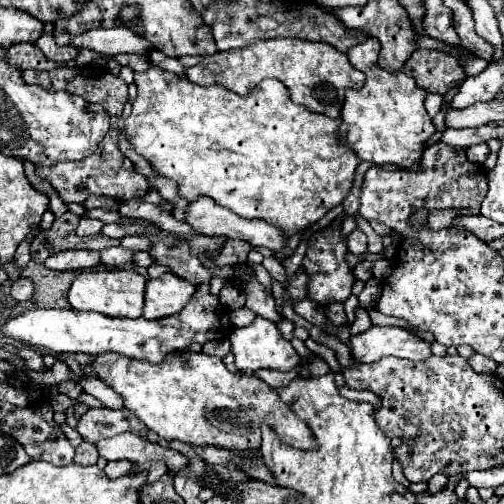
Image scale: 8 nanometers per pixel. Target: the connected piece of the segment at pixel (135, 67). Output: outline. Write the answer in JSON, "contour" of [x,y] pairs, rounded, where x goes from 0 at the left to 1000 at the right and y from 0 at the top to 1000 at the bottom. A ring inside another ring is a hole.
{"contour":[[[236,107],[228,115],[232,115],[232,123],[240,131],[256,131],[264,143],[288,143],[300,131],[296,115],[292,111],[276,111],[276,107]]]}

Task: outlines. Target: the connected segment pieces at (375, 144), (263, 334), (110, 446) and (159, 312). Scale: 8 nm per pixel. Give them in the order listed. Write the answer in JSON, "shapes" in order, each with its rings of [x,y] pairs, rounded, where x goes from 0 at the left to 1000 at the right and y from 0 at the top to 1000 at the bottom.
{"shapes":[[[[732,71],[720,87],[700,91],[688,103],[692,123],[724,143],[724,167],[716,175],[685,179],[685,206],[677,218],[681,246],[673,254],[681,286],[688,286],[716,317],[732,317],[748,329],[788,325],[808,337],[831,337],[839,286],[863,266],[863,250],[843,218],[843,179],[831,179],[823,159],[800,143],[768,143],[752,135],[752,79]]],[[[506,627],[506,635],[494,647],[470,651],[458,659],[454,667],[458,675],[458,698],[466,702],[466,726],[470,734],[514,734],[514,730],[542,730],[542,734],[581,734],[593,726],[597,710],[593,702],[581,694],[581,687],[562,671],[562,663],[554,659],[550,643]]],[[[244,857],[224,869],[196,873],[188,885],[196,893],[196,905],[204,905],[208,913],[256,913],[268,921],[323,913],[335,925],[335,933],[343,933],[343,925],[355,925],[359,937],[371,921],[371,909],[359,905],[355,897],[319,889],[315,881],[300,881],[264,857]]],[[[331,540],[308,556],[292,556],[288,571],[288,607],[284,631],[327,631],[355,619],[375,591],[383,587],[387,567],[371,563],[367,556],[351,552],[347,544]]]]}

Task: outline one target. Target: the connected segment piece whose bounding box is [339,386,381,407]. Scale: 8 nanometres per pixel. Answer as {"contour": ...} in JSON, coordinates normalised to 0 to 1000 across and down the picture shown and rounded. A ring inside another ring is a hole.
{"contour":[[[681,766],[681,770],[673,770],[677,774],[677,782],[685,786],[685,790],[692,790],[692,794],[712,794],[712,798],[730,798],[740,806],[752,806],[754,790],[736,776],[726,774],[696,774],[696,770],[688,770],[688,766]]]}

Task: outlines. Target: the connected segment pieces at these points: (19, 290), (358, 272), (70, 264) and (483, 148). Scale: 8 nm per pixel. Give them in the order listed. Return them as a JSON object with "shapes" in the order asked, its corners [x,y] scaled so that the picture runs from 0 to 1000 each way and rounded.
{"shapes":[[[[54,552],[30,556],[30,560],[22,563],[22,571],[18,571],[18,583],[22,583],[22,591],[30,591],[34,599],[58,595],[62,583],[65,583],[65,560],[54,556]]],[[[716,516],[716,520],[700,532],[700,544],[704,544],[704,552],[728,560],[728,556],[740,548],[740,520],[732,520],[732,516]]],[[[121,496],[105,508],[97,508],[89,516],[93,532],[101,536],[121,536],[121,540],[133,540],[133,536],[177,536],[185,528],[196,524],[196,504],[192,500],[181,500],[181,496]]],[[[964,284],[935,290],[927,296],[925,310],[929,317],[940,325],[958,329],[958,325],[962,325],[962,317],[966,317],[966,310],[970,310],[970,294],[966,294]]]]}

